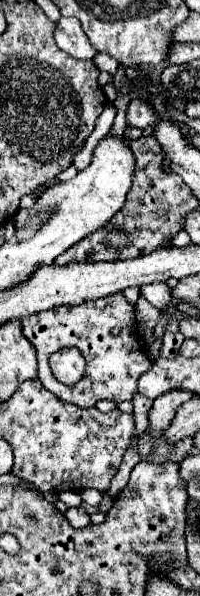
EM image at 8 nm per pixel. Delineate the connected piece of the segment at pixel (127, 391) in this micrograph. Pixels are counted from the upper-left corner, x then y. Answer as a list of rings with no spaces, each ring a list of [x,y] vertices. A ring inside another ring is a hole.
[[[114,293],[102,299],[86,301],[80,305],[64,305],[48,311],[40,311],[38,315],[30,315],[20,319],[22,331],[26,339],[36,347],[38,353],[38,379],[40,383],[54,393],[60,401],[72,403],[76,407],[94,407],[100,399],[108,399],[114,403],[121,403],[132,399],[136,393],[138,377],[150,369],[152,361],[142,353],[142,341],[132,337],[132,327],[136,323],[134,307],[124,299],[122,293]],[[118,325],[120,333],[114,335],[114,327]],[[76,347],[86,359],[86,373],[84,377],[68,387],[54,379],[50,373],[48,357],[54,351]]]

